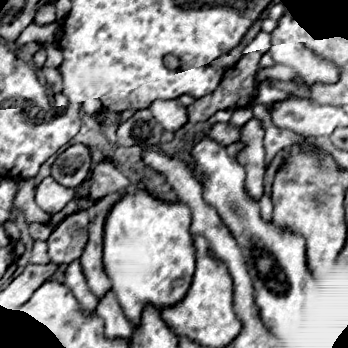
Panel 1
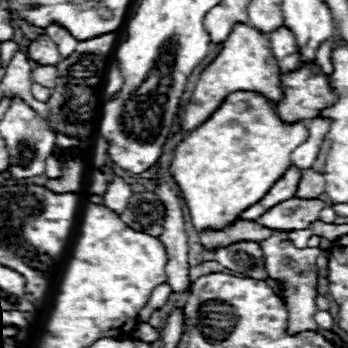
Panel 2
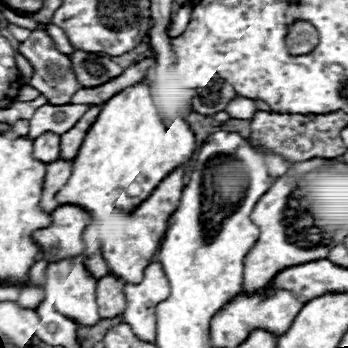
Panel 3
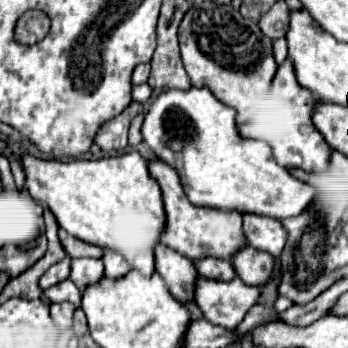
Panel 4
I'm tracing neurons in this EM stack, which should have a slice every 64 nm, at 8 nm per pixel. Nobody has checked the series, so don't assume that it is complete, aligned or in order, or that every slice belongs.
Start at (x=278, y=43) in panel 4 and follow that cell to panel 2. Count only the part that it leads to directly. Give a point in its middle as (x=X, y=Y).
(x=63, y=37)

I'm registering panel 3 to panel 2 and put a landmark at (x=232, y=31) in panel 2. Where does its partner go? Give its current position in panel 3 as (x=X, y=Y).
(x=139, y=281)

